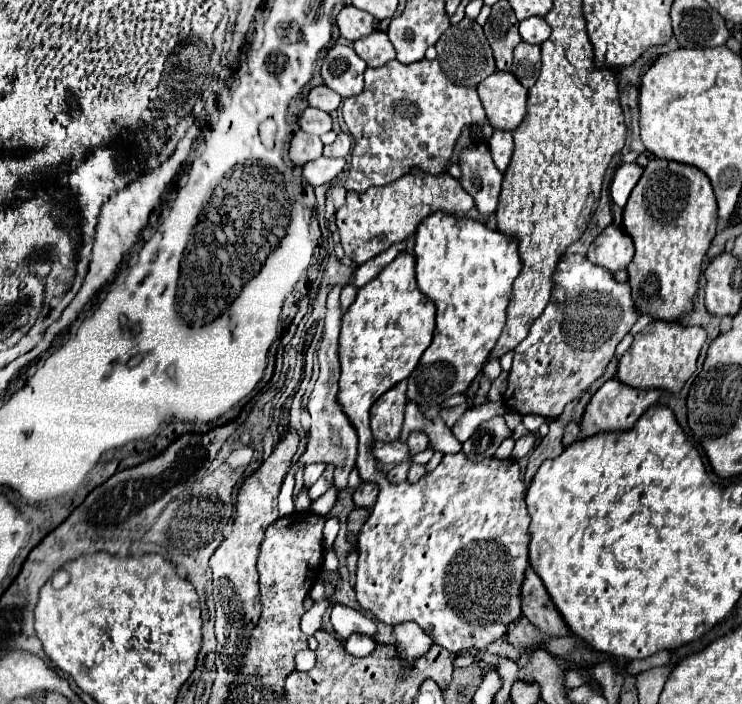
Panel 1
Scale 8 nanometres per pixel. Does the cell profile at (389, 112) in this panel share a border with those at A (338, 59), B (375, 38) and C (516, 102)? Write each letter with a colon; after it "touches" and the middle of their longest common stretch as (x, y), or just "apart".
A: touches (362, 86)
B: touches (380, 66)
C: touches (481, 103)

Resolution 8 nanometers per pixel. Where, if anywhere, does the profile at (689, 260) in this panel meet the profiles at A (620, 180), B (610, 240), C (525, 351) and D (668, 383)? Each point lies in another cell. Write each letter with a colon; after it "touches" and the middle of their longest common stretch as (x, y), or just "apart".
A: touches (634, 187)
B: touches (632, 243)
C: touches (631, 299)
D: touches (665, 320)

